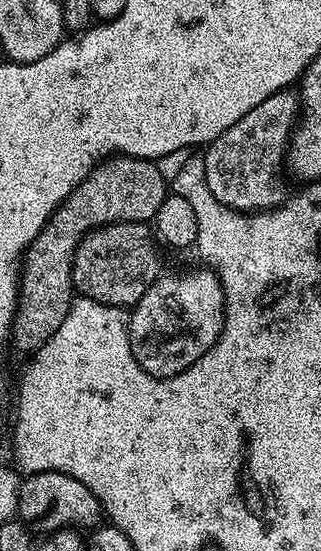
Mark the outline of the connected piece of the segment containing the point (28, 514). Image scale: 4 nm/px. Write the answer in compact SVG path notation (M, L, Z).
M31 472L18 485L16 516L31 533L53 534L78 526L74 524L97 525L101 521L98 519L104 516L104 509L96 494L92 494L84 482L76 482L76 478L59 472Z

